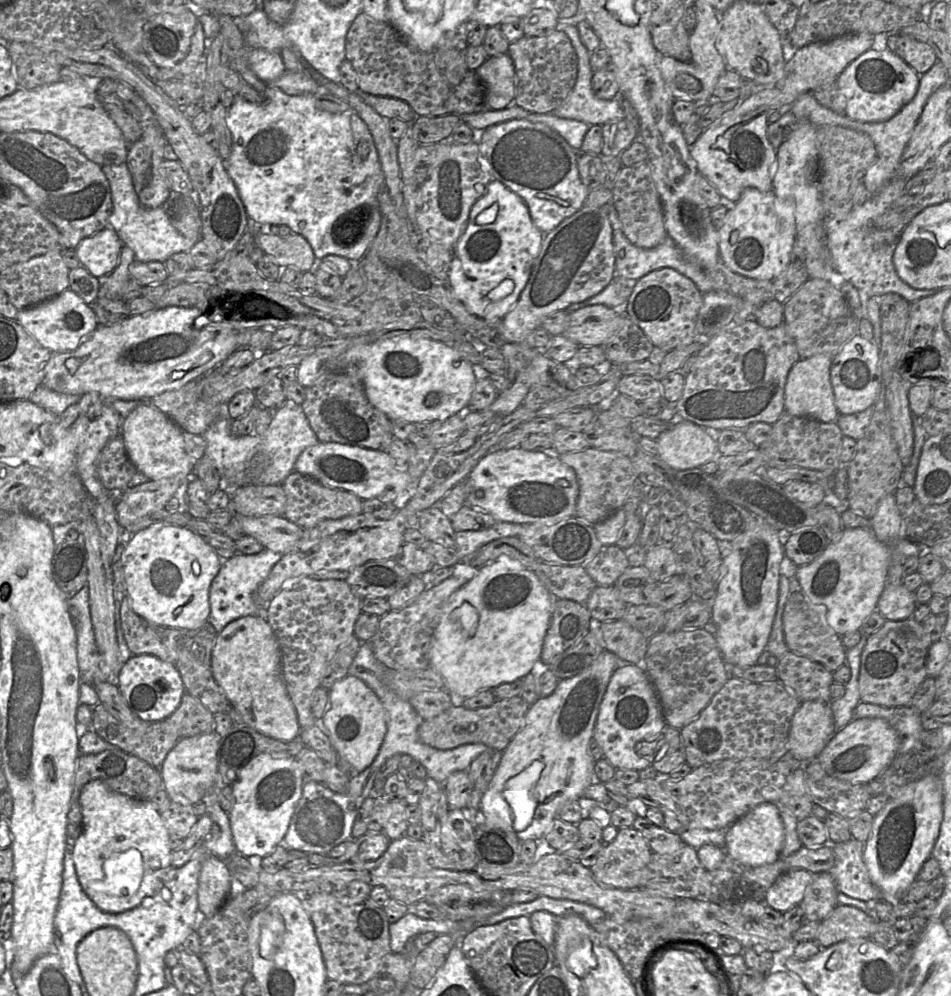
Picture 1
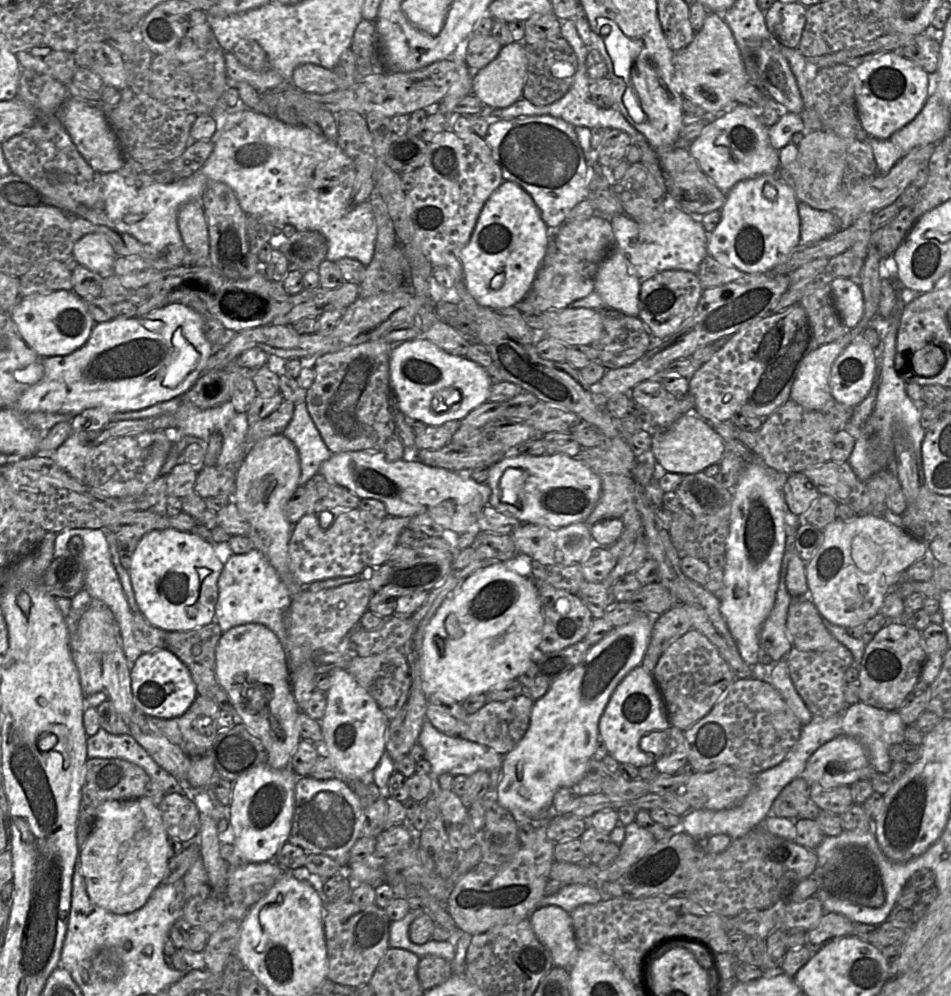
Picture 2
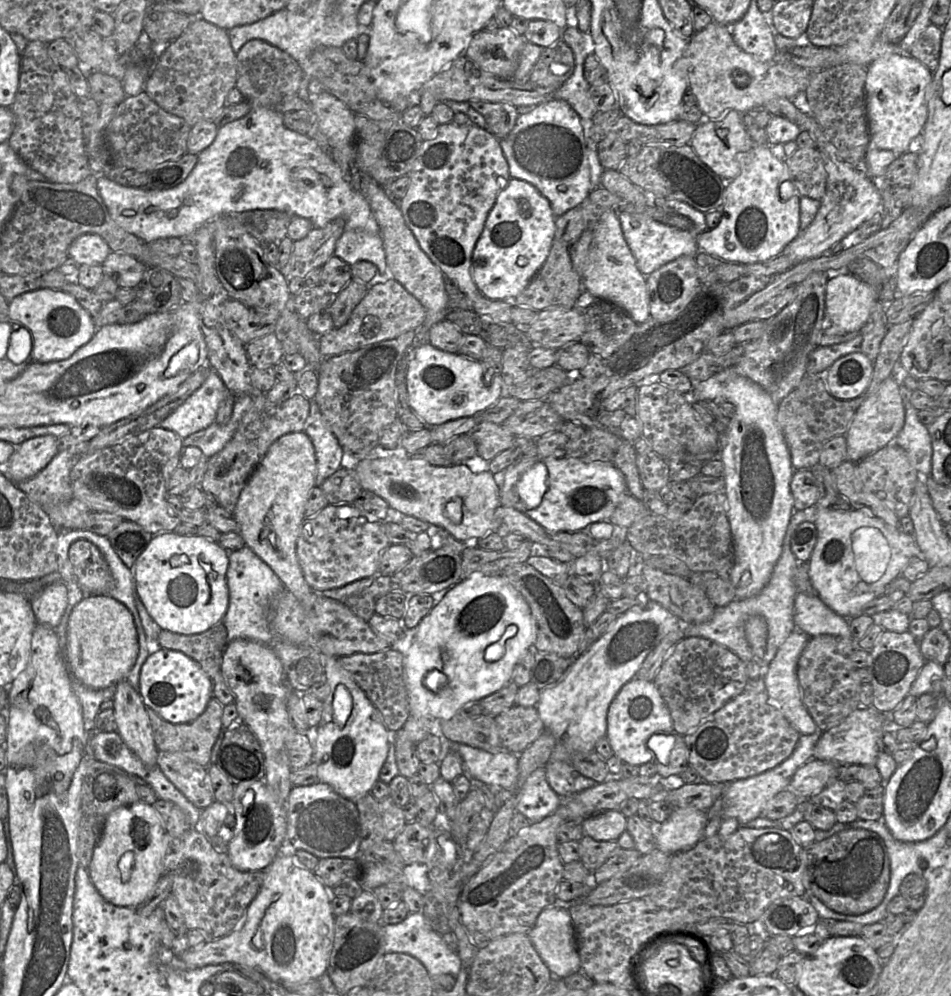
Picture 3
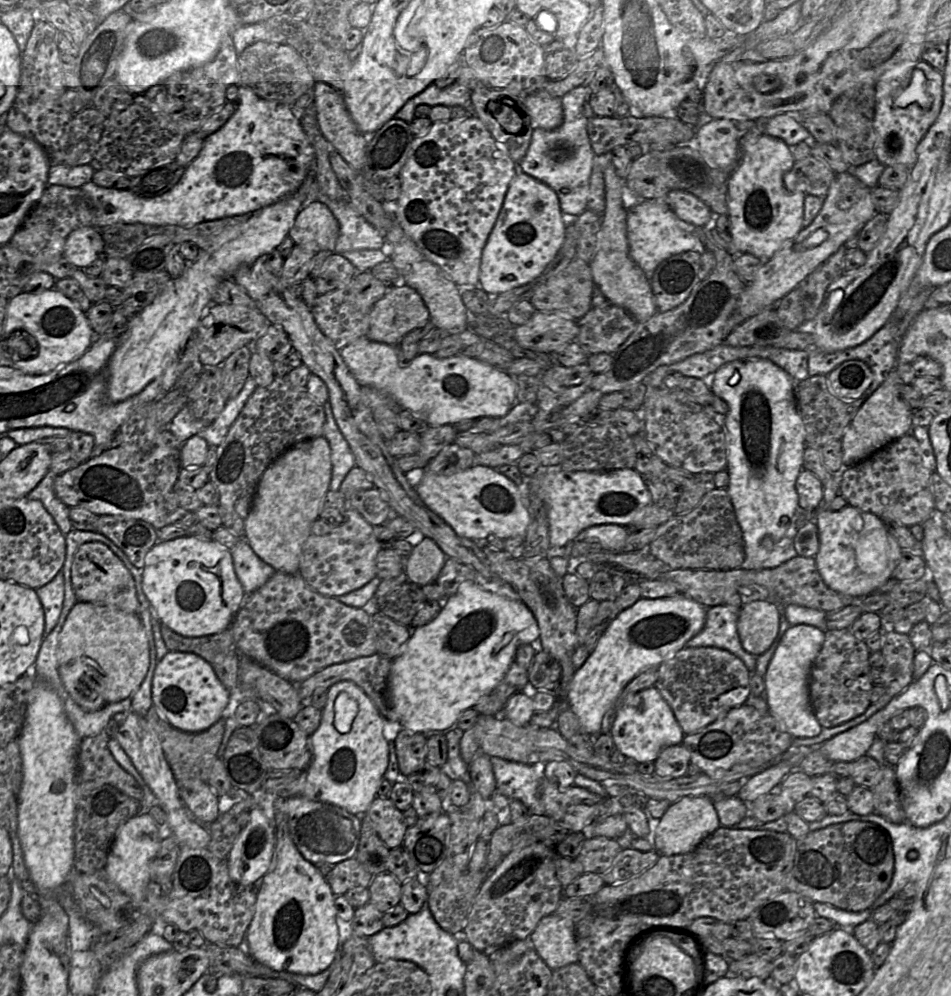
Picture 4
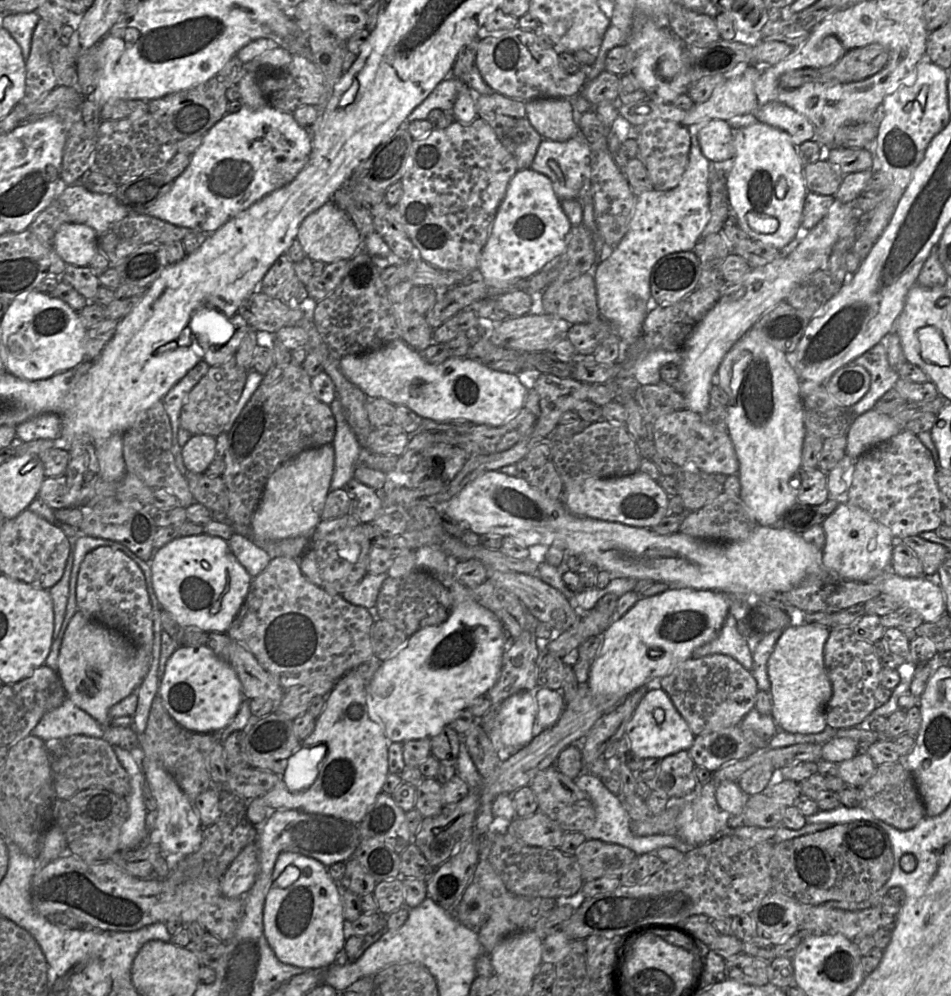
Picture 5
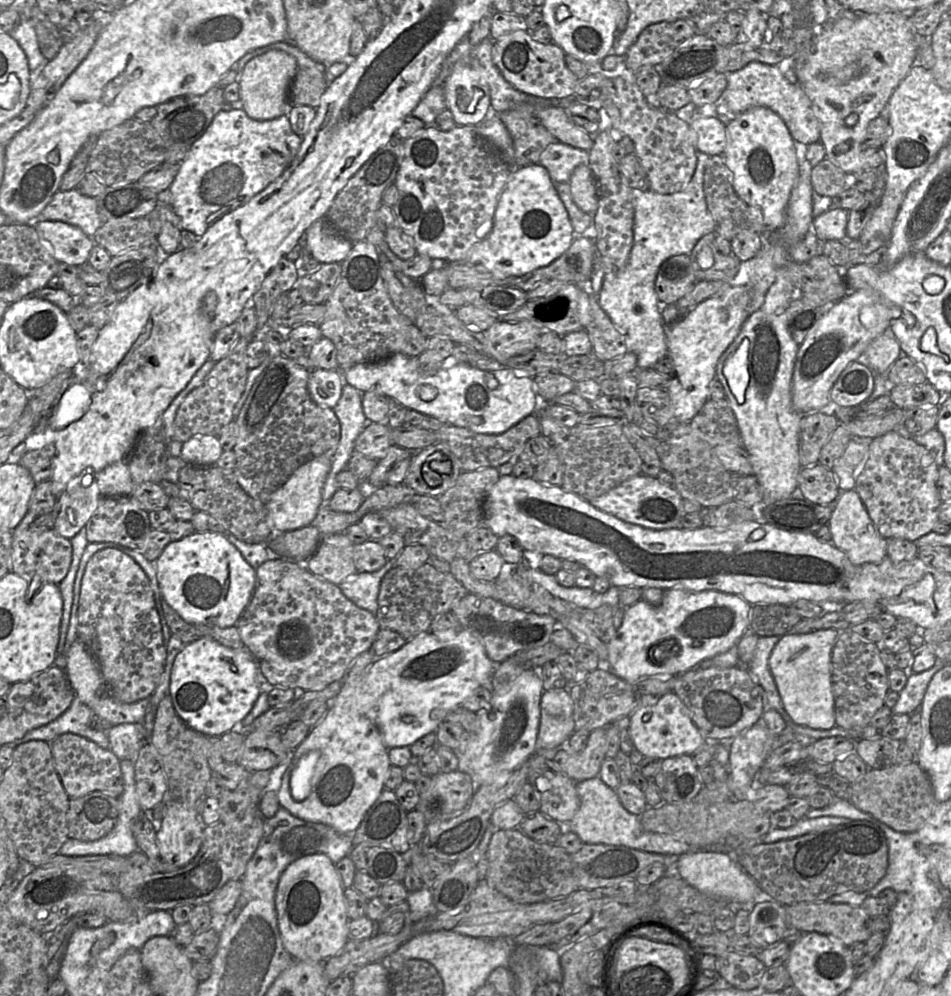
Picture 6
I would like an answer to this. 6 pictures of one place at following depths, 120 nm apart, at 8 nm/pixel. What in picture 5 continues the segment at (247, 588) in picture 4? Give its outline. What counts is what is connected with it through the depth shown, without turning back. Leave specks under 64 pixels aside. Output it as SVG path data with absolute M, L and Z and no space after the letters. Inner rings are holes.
M233 533L227 541L237 560L243 565L252 578L263 571L272 559L249 536Z

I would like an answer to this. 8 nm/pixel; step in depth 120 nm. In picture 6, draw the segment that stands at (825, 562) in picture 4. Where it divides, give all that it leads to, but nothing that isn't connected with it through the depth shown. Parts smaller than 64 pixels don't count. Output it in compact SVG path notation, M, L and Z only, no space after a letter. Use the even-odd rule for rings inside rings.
M855 489L840 492L827 525L831 543L844 551L853 565L880 563L887 556L887 539L879 533Z

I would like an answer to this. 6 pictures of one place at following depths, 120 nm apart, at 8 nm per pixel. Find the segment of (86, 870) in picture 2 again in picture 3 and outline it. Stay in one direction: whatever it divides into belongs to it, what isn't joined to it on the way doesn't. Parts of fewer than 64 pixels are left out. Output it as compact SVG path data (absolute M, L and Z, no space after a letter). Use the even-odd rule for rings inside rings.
M139 801L108 815L87 871L106 901L119 907L137 908L163 875L165 854L166 832L161 818L152 805Z

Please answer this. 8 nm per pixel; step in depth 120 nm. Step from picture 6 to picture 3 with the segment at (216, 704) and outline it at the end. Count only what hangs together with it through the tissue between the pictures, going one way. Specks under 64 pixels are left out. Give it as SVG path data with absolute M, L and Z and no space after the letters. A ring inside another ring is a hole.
M160 648L144 662L139 679L138 692L146 708L154 710L162 719L173 723L188 723L202 714L213 697L213 684L201 666L192 658L176 650Z

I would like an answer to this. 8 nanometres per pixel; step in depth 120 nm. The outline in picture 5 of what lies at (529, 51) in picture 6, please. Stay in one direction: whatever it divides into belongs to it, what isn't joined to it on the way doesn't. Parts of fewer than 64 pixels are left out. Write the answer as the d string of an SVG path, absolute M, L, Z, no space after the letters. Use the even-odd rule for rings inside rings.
M519 26L507 31L482 32L474 65L495 92L524 102L536 98L574 97L587 83L591 68L582 65L575 74L566 73L560 65L559 53L555 48L544 47L534 31Z

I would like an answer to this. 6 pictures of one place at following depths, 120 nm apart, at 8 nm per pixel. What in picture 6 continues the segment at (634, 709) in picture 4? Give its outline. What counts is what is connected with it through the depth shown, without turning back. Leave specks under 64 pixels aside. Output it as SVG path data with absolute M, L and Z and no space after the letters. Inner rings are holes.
M673 693L659 697L644 696L629 716L629 733L634 747L644 756L658 760L683 755L693 756L706 742L693 723L689 711Z

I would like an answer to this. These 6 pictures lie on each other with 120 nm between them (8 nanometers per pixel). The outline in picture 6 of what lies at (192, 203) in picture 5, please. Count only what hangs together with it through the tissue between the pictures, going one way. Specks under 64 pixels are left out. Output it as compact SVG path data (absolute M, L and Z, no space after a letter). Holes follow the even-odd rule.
M243 109L221 110L203 135L190 147L179 164L177 175L167 191L159 193L159 204L168 203L179 217L183 230L202 237L224 215L249 202L278 179L295 159L303 138L293 132L288 115L272 120L250 118Z

